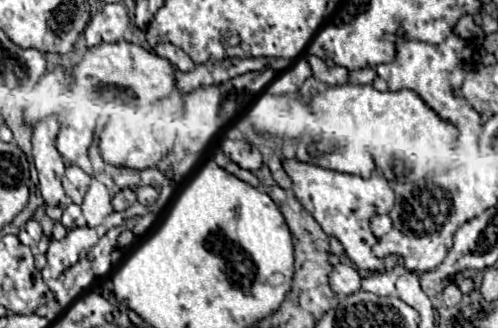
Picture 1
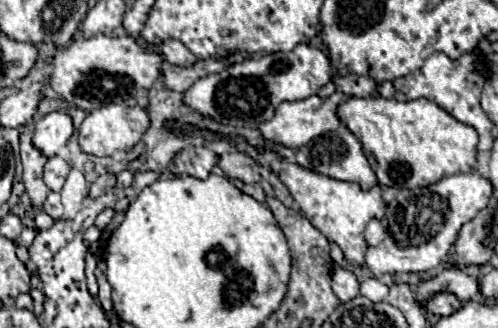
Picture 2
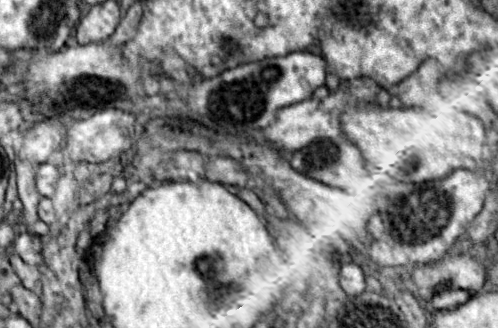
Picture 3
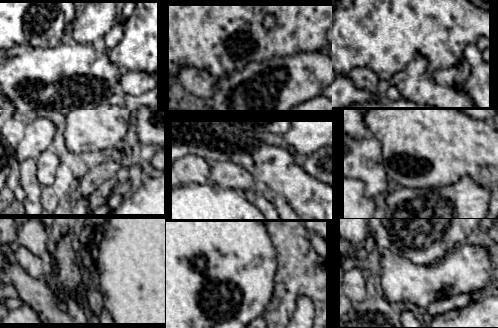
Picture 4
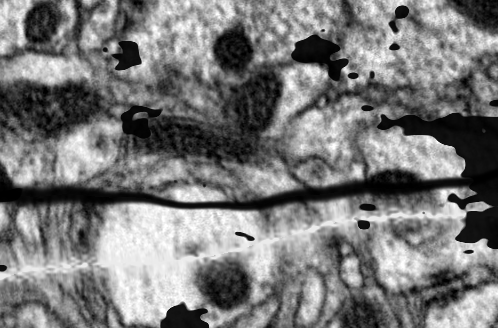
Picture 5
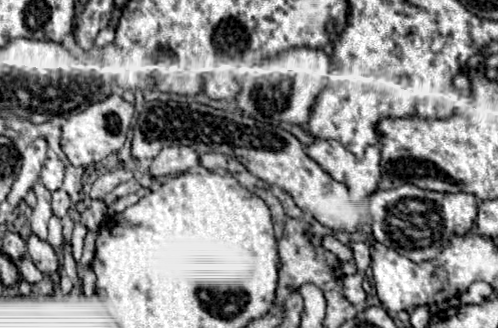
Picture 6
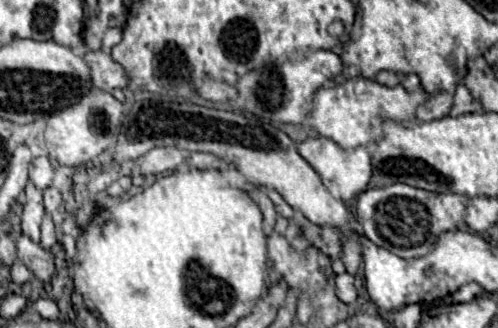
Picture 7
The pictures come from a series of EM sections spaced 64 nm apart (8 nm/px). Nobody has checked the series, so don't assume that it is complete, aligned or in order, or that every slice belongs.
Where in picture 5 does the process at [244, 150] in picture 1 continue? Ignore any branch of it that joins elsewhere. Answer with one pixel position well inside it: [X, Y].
[214, 174]

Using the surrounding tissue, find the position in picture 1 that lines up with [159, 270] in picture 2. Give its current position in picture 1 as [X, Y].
[154, 256]

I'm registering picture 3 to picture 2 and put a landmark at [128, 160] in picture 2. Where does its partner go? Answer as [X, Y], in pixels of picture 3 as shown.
[122, 166]

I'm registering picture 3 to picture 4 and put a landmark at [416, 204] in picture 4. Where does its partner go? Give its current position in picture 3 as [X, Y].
[410, 198]

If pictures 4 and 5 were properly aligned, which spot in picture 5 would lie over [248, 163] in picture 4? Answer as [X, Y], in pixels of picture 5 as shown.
[237, 166]

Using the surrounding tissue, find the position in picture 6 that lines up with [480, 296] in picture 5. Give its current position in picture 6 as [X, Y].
[484, 313]

